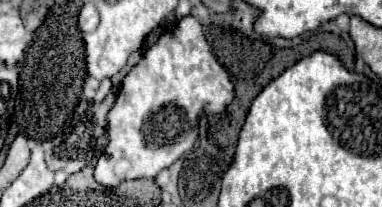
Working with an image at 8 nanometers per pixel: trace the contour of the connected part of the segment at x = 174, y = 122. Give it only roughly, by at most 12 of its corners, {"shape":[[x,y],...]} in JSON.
{"shape":[[200,22],[144,52],[108,112],[94,180],[154,178],[234,86]]}

